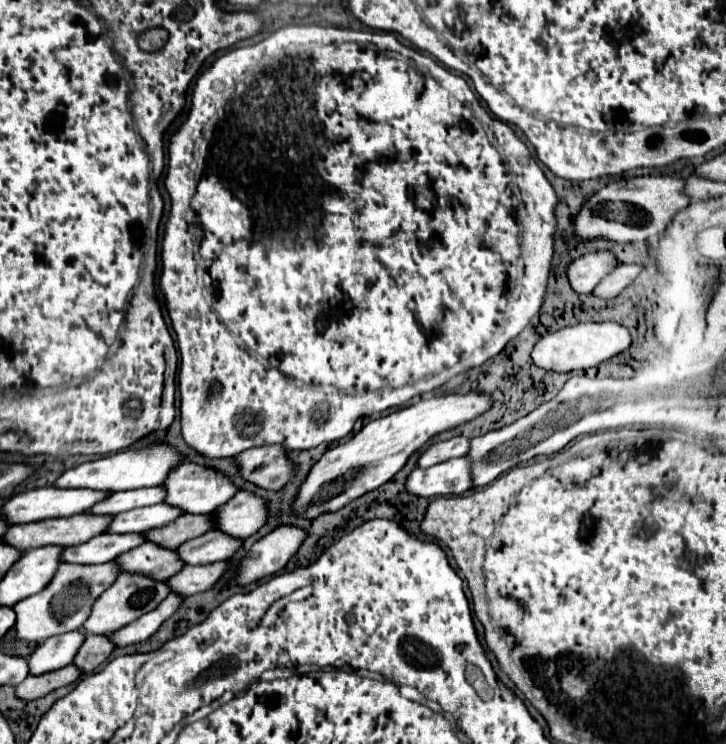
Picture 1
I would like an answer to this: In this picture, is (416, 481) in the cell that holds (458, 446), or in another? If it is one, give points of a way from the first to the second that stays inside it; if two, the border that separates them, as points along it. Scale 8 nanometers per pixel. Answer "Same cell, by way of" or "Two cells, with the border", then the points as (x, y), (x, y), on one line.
Two cells, with the border (417, 467), (427, 469), (435, 466), (435, 464), (445, 463), (447, 460), (452, 460), (453, 458), (460, 458), (466, 456)

